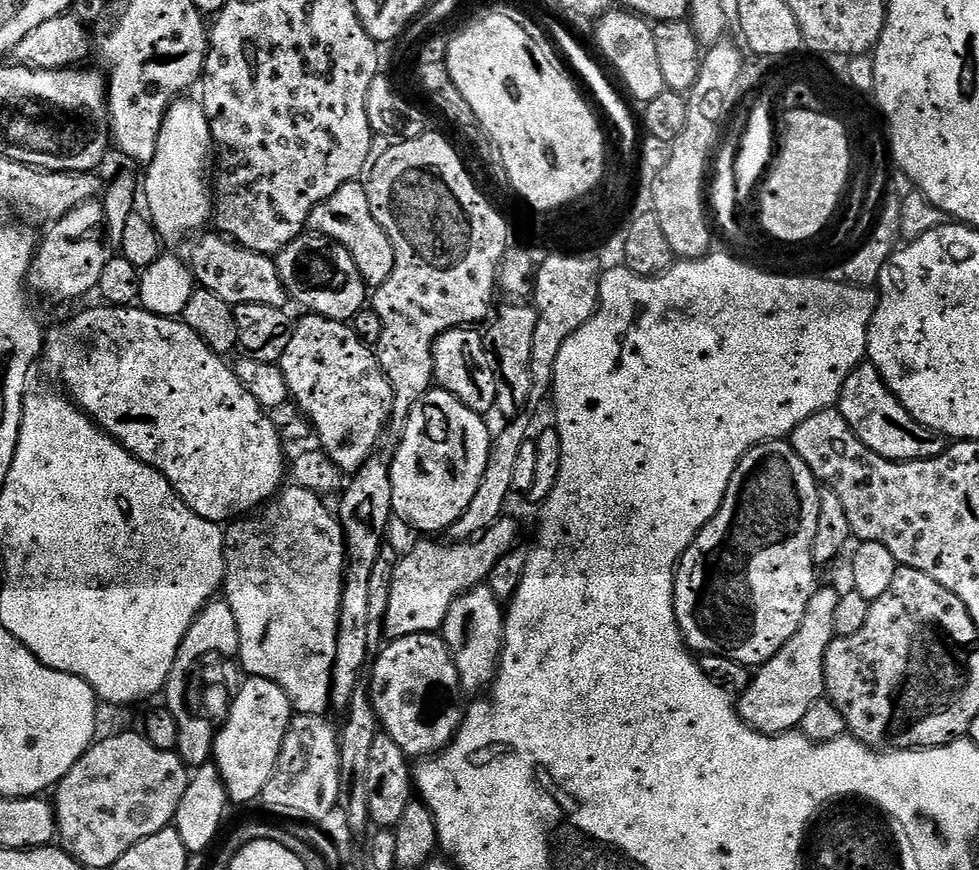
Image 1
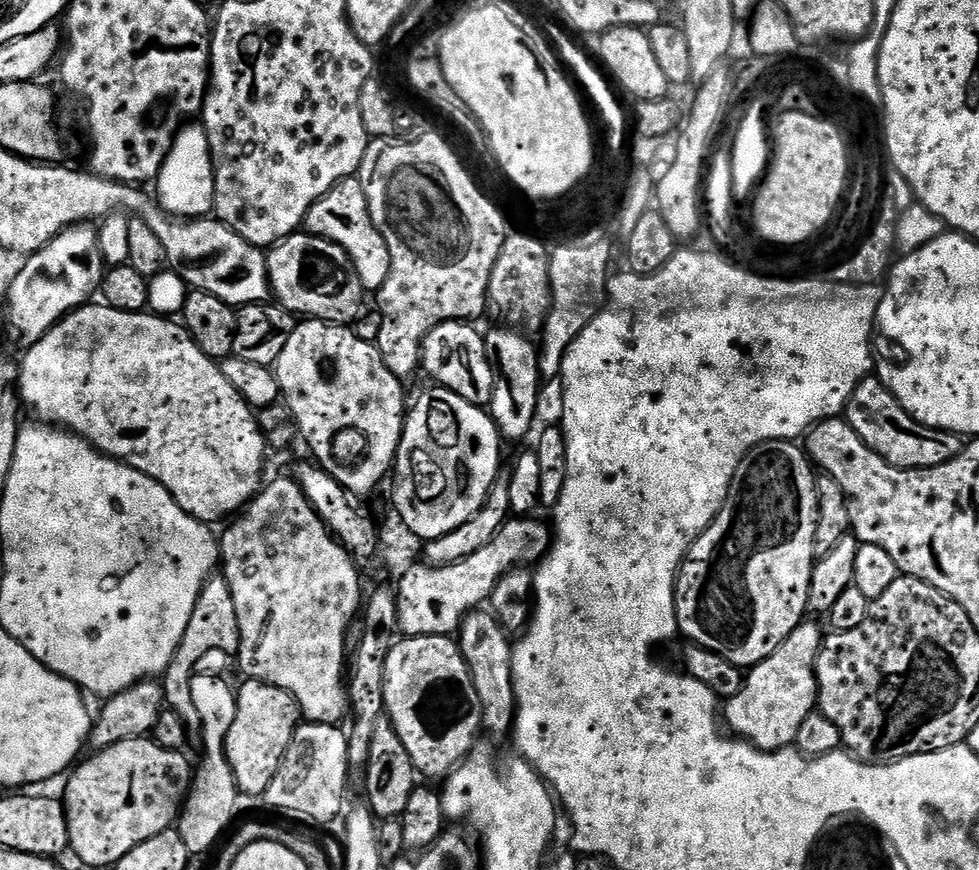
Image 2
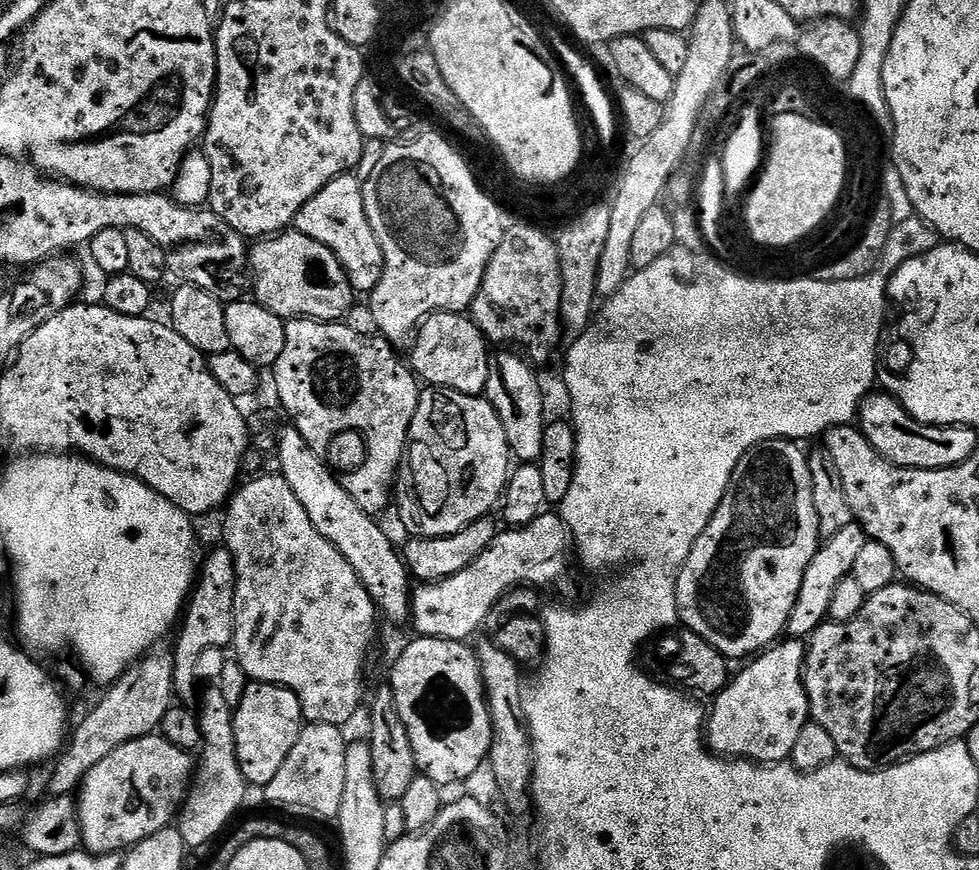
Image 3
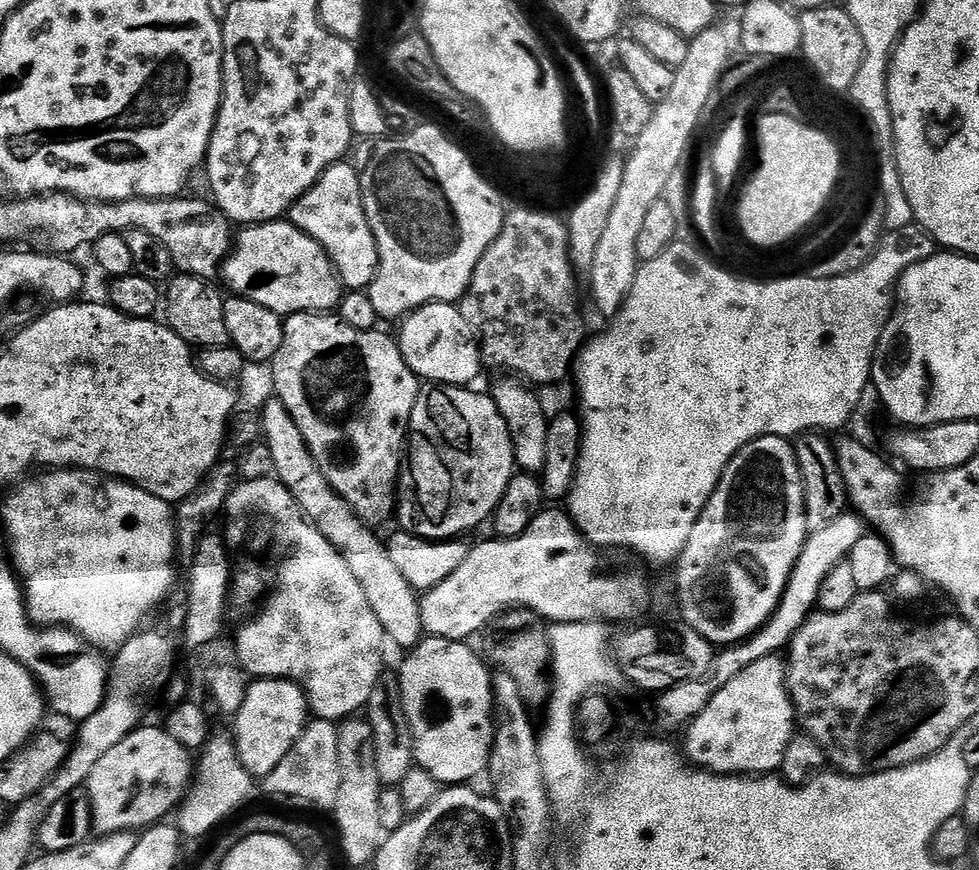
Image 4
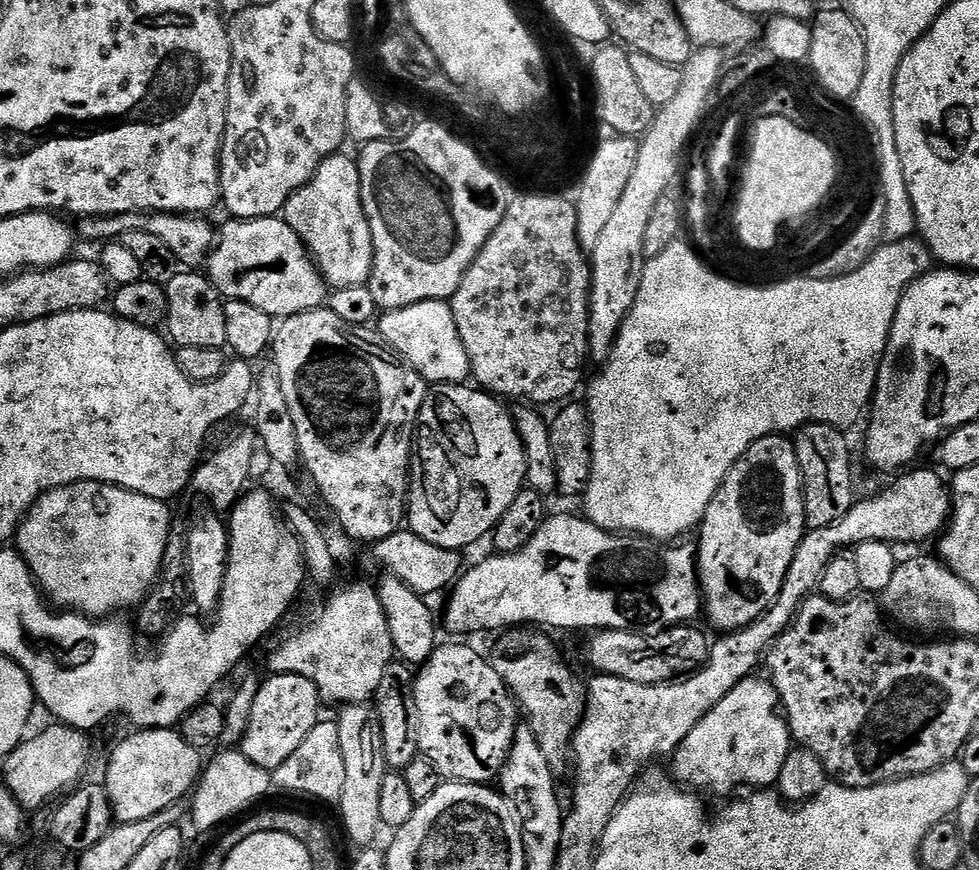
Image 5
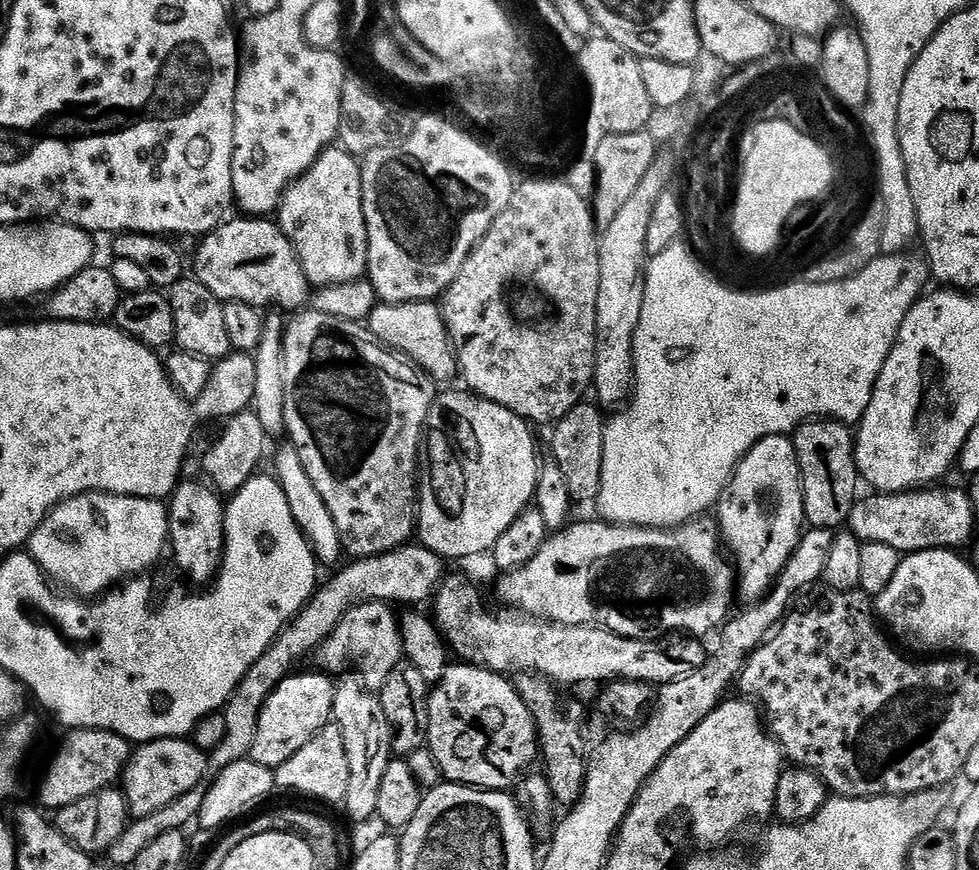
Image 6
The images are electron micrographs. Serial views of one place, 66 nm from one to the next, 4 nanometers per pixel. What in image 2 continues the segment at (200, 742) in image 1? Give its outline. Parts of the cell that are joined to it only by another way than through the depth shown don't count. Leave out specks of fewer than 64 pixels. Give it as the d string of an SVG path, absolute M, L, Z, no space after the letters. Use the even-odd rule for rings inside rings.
M213 575L203 587L202 594L195 603L194 612L190 616L190 623L186 626L186 633L182 636L182 642L179 643L175 657L171 659L170 666L162 677L165 705L169 711L180 715L189 733L196 734L201 731L198 710L194 710L194 698L190 695L189 684L200 666L198 664L208 654L214 652L222 652L235 657L240 651L240 644L241 631L238 630L238 614L234 607L234 598L229 584L223 575Z

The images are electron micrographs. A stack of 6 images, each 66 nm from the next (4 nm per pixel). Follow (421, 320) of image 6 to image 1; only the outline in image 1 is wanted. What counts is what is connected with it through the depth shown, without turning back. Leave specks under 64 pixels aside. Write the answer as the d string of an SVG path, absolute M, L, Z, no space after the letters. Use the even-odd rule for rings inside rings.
M471 327L451 328L436 340L432 348L434 358L434 380L445 392L458 398L470 410L481 414L491 413L496 407L495 364L488 355L484 337Z

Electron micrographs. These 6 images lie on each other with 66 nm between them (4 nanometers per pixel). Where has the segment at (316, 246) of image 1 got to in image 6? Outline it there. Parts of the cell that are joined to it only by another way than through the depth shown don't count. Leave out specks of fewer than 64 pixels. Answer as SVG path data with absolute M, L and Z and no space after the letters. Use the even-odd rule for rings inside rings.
M268 218L240 219L244 220L221 223L197 243L201 244L196 248L195 279L225 302L250 304L257 310L263 309L263 304L303 309L310 300L310 285L279 223L271 224Z

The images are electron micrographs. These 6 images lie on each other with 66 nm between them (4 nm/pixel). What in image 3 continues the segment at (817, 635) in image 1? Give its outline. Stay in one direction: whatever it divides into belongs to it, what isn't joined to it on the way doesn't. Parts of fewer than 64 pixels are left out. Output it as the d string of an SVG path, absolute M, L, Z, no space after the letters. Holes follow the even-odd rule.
M788 638L783 642L777 642L771 648L759 653L751 662L745 663L740 673L735 673L734 678L729 679L728 685L719 692L719 694L711 701L712 712L706 716L706 744L715 755L725 758L739 758L741 760L751 760L758 764L782 764L791 757L794 750L794 742L798 738L798 734L802 731L802 726L806 726L810 722L808 714L808 695L804 689L804 658L806 655L806 644L800 638Z

